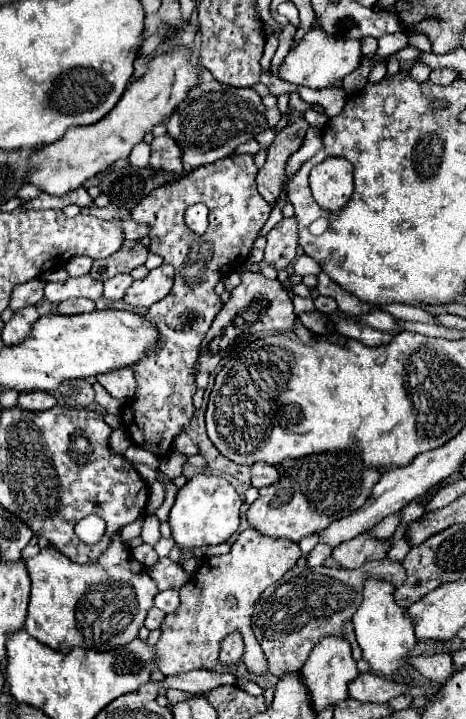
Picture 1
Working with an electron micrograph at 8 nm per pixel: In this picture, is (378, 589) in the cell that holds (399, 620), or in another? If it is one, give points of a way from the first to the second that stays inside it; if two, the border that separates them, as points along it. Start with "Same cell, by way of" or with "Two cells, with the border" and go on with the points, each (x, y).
Same cell, by way of (390, 606)

